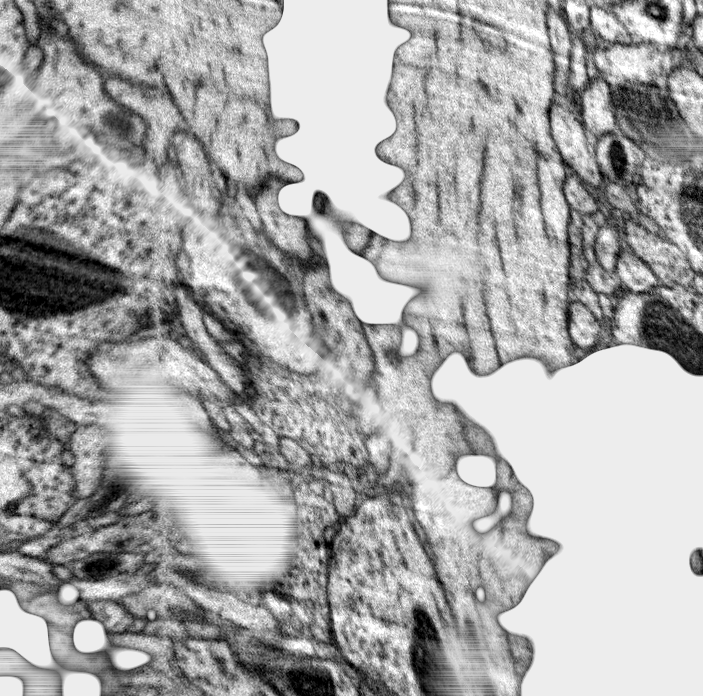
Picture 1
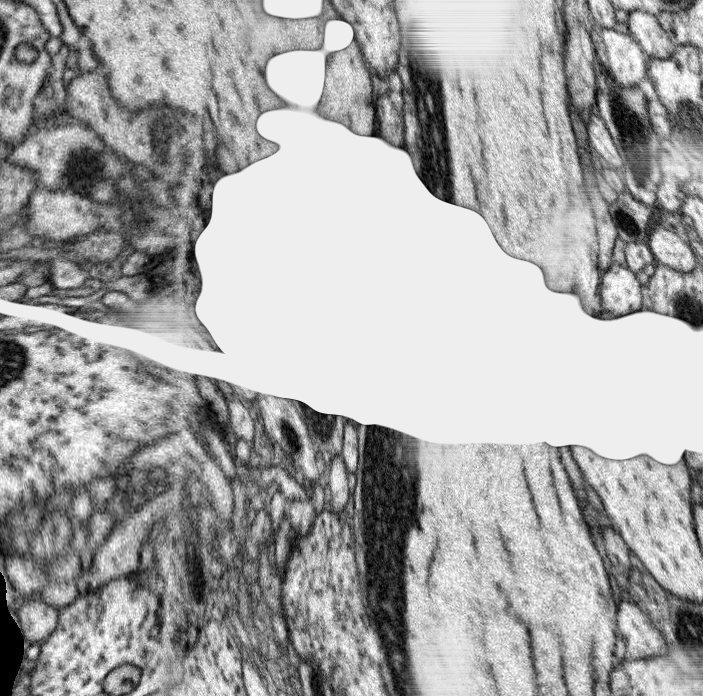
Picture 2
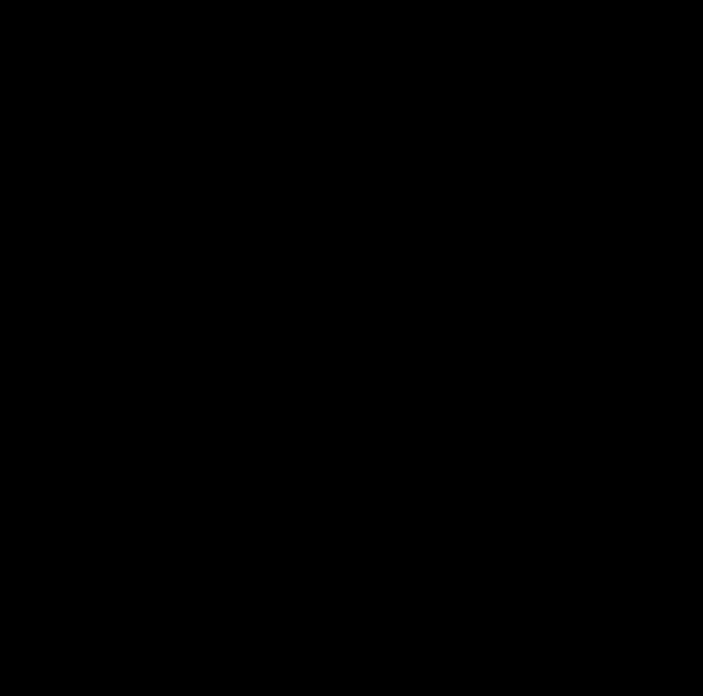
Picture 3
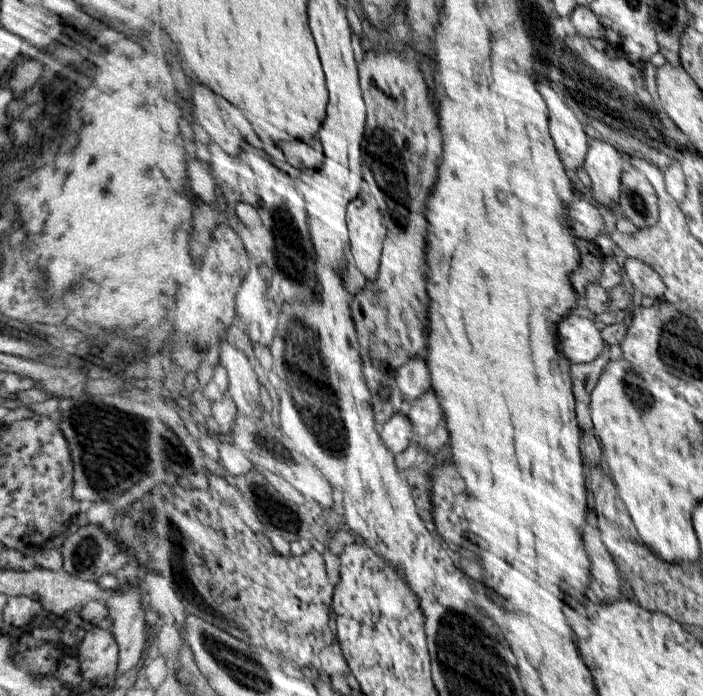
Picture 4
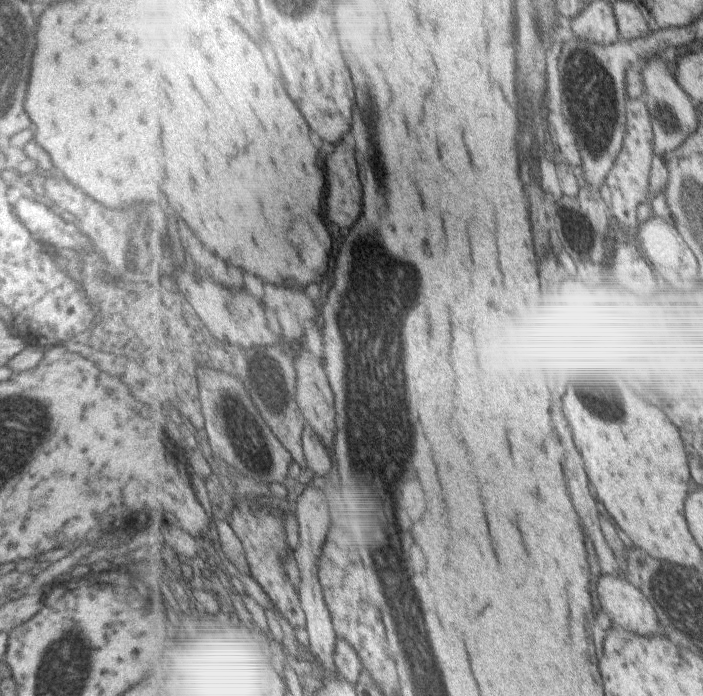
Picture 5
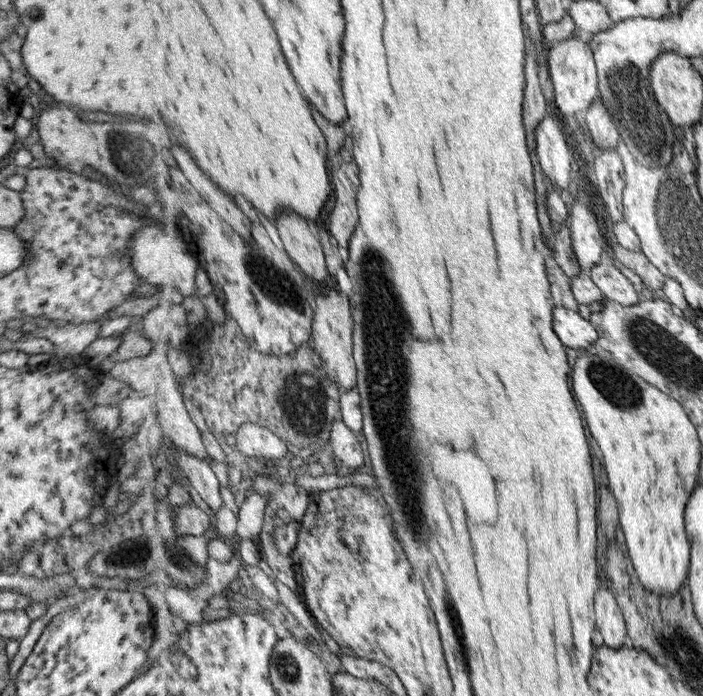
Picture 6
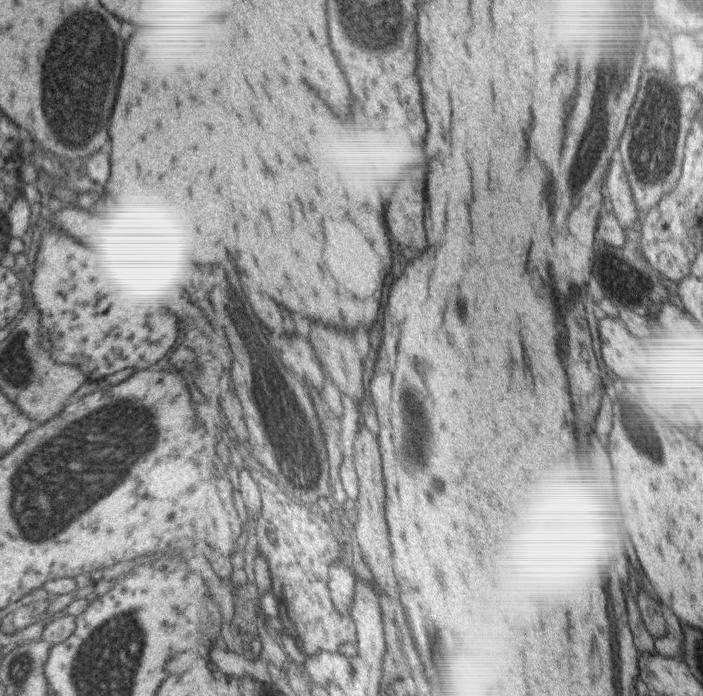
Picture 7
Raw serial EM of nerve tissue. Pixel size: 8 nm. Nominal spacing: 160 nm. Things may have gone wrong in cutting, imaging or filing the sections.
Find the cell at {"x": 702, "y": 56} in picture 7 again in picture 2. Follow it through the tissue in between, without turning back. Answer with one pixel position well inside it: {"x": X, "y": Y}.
{"x": 628, "y": 62}

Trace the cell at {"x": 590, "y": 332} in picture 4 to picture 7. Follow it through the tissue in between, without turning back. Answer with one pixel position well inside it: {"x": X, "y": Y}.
{"x": 624, "y": 354}

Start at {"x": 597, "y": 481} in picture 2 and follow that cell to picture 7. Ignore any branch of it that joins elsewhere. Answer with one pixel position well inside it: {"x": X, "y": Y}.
{"x": 675, "y": 502}

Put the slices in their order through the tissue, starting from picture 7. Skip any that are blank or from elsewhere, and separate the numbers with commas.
7, 5, 2, 6, 1, 4

